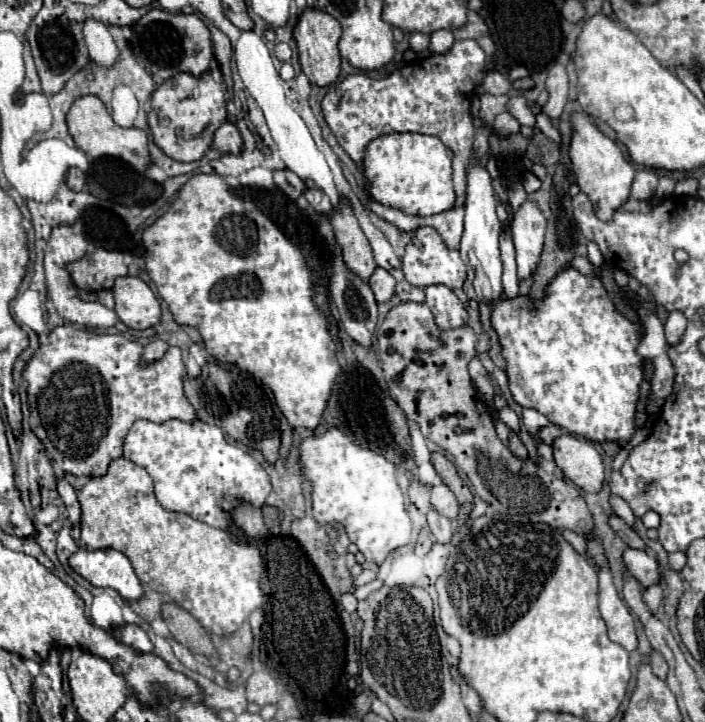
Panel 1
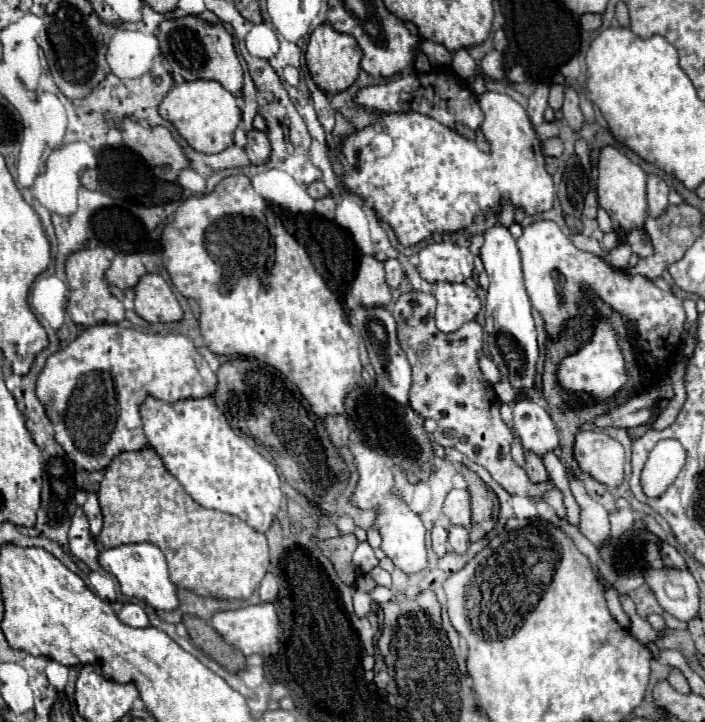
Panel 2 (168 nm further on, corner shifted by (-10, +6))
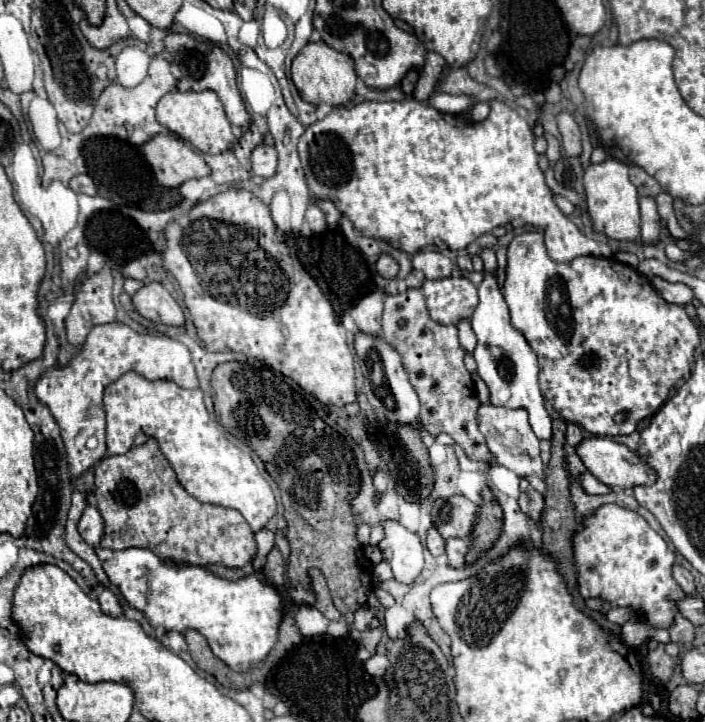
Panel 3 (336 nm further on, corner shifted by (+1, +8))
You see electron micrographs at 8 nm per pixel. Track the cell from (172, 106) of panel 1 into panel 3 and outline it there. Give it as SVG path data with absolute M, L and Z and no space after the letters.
M169 91L157 103L157 121L203 153L221 153L233 145L233 129L215 91Z

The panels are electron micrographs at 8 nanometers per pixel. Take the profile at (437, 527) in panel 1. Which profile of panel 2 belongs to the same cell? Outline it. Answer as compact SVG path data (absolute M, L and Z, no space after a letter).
M452 525L448 529L448 543L450 543L450 551L464 555L468 549L468 531L464 527L456 527Z

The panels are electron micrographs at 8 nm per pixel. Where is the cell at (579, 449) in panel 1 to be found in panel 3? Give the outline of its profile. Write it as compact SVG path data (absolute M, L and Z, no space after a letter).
M593 435L593 437L585 437L581 443L577 443L575 447L579 459L583 461L583 465L605 485L613 487L613 489L631 489L633 485L647 485L653 483L653 471L645 467L643 459L639 459L633 451L629 451L629 447L615 443L611 437L601 437L601 435Z

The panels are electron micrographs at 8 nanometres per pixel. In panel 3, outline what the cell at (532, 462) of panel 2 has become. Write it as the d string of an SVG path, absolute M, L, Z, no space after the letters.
M521 477L519 505L521 505L521 509L525 513L529 513L531 517L537 517L537 519L539 519L539 515L543 511L543 495L533 489L533 485L527 481L527 477Z

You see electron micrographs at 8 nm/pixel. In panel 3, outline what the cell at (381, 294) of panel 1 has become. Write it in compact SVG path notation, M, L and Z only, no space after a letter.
M381 255L375 265L377 265L377 273L379 273L381 277L385 277L385 279L393 279L393 277L397 275L397 271L399 271L399 265L397 265L395 259L389 257L389 255Z

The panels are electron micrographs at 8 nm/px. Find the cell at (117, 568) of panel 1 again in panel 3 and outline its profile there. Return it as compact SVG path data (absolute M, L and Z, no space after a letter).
M149 549L113 551L113 557L103 561L103 571L119 587L125 601L147 615L153 629L199 631L211 651L233 671L247 671L251 665L263 661L277 643L281 597L263 573L251 573L239 581L225 581L211 575L205 567L169 565Z

